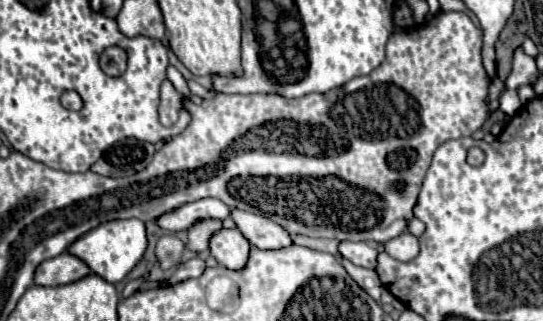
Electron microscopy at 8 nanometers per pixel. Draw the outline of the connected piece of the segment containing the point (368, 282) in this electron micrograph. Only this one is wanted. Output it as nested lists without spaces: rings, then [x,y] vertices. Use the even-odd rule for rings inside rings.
[[[341,259],[341,263],[343,263],[343,267],[347,269],[347,273],[349,273],[357,283],[359,283],[359,287],[365,289],[365,291],[375,299],[375,301],[379,301],[381,291],[383,291],[383,285],[381,285],[377,273],[375,273],[373,269],[357,267],[357,265],[353,265],[351,261],[345,261],[345,259]]]

